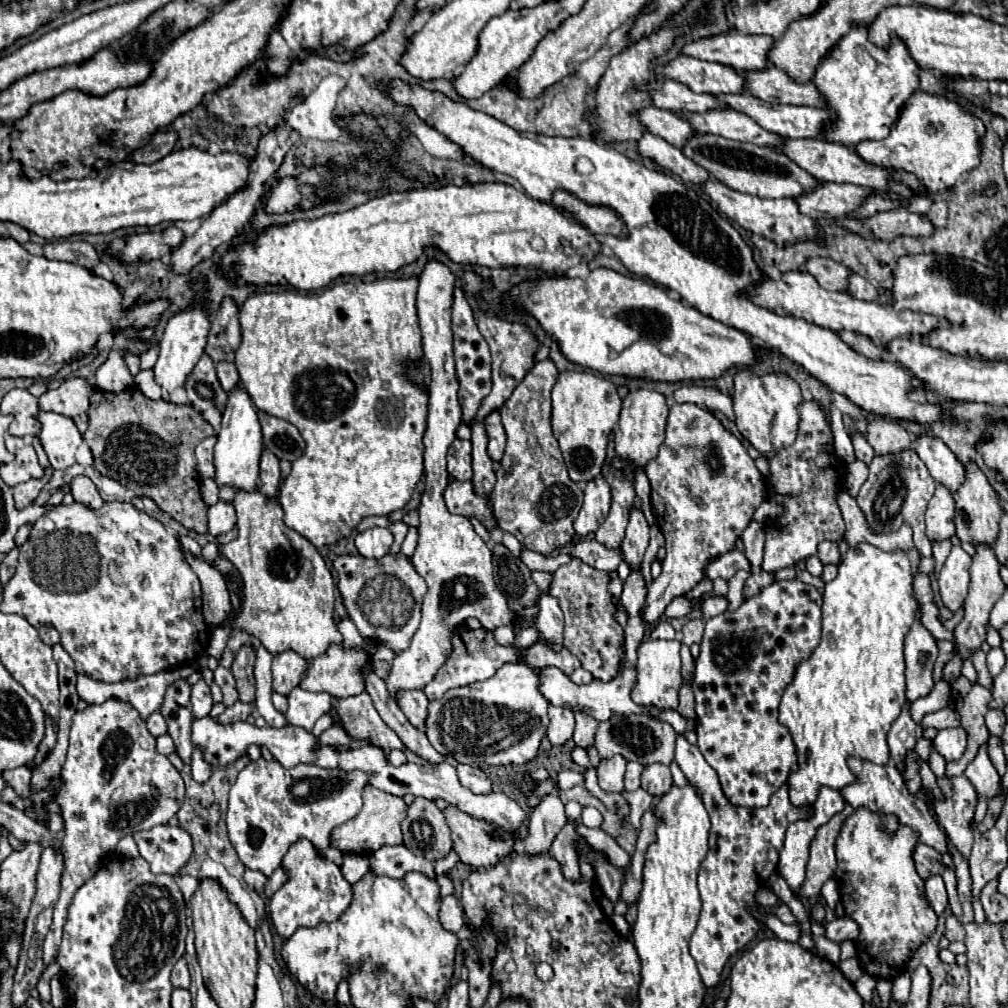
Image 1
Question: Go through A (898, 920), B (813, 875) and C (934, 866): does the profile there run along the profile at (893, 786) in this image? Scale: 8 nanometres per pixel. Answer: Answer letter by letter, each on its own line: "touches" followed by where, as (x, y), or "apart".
A: touches (895, 819)
B: touches (850, 805)
C: touches (930, 846)

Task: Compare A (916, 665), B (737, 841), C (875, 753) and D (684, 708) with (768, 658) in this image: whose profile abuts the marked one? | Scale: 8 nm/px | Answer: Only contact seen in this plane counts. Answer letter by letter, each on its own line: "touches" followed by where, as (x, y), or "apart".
A: apart
B: touches (722, 787)
C: touches (791, 682)
D: touches (694, 701)

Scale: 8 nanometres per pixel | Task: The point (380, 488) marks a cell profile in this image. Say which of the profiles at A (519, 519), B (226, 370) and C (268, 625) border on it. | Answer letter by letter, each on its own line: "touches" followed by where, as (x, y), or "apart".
A: apart
B: touches (238, 373)
C: touches (294, 529)

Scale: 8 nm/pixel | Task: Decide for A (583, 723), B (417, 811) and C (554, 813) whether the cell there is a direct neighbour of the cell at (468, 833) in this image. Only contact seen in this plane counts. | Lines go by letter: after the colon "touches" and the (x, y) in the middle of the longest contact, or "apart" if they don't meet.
A: apart
B: touches (449, 829)
C: touches (512, 850)

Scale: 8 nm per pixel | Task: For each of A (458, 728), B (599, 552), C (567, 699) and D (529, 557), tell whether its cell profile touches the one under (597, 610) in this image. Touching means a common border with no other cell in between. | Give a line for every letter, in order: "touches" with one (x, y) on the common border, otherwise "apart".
A: touches (572, 654)
B: touches (590, 565)
C: touches (607, 680)
D: touches (562, 564)

